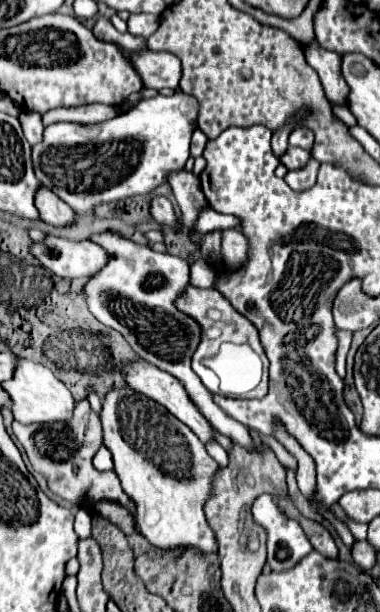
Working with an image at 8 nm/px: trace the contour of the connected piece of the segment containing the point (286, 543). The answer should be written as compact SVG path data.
M260 494L254 500L252 518L266 530L268 562L272 570L288 570L312 552L312 544L308 542L298 520L286 516L270 494Z

